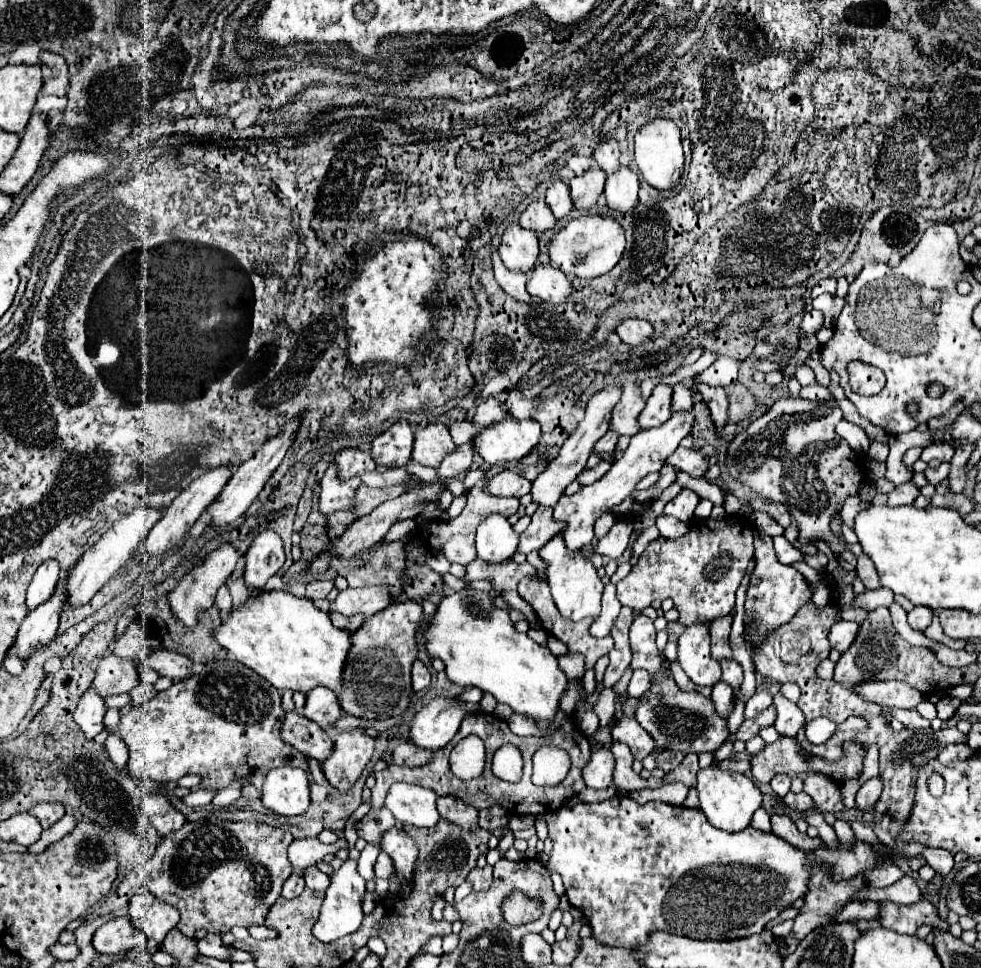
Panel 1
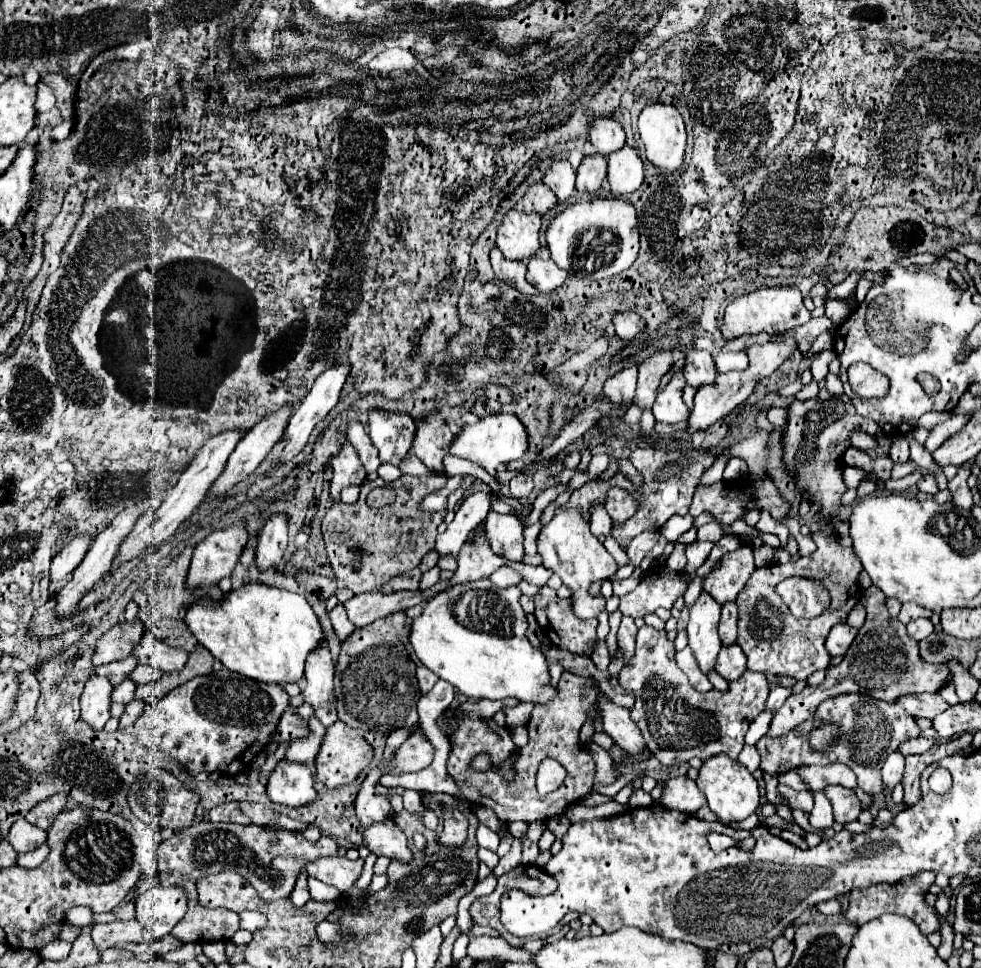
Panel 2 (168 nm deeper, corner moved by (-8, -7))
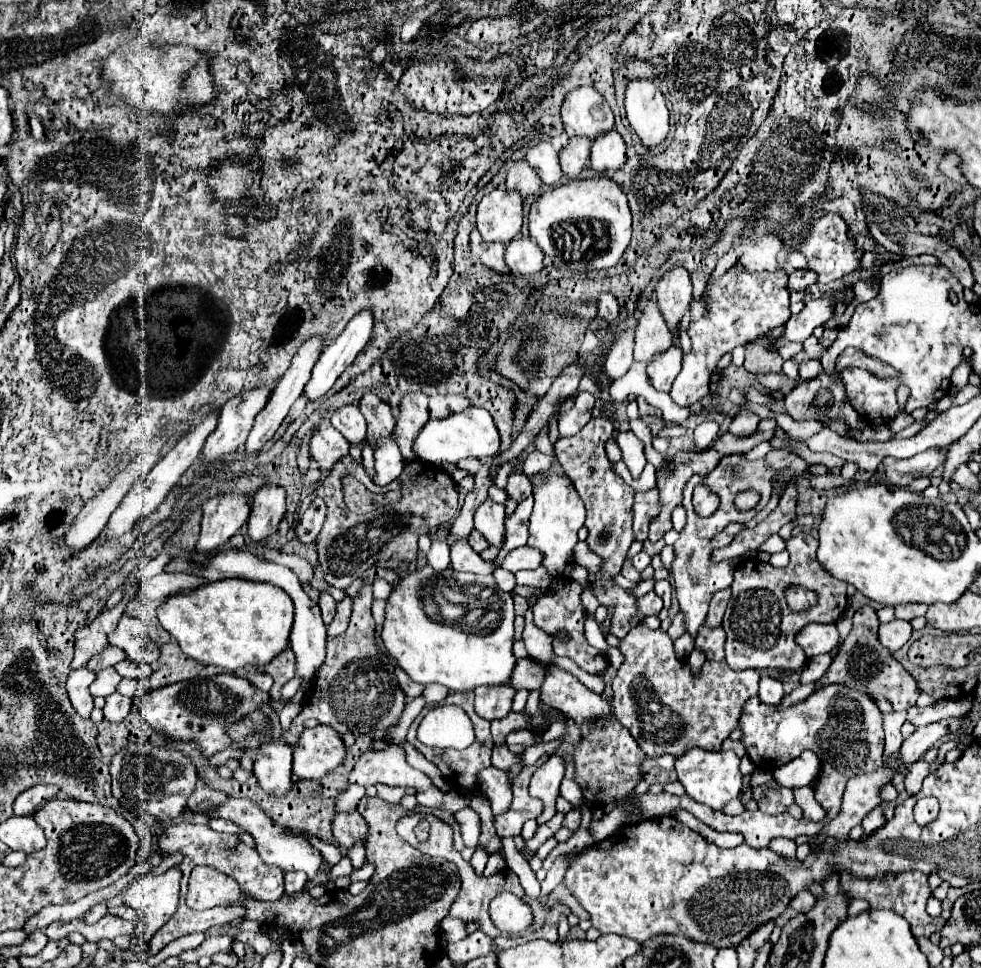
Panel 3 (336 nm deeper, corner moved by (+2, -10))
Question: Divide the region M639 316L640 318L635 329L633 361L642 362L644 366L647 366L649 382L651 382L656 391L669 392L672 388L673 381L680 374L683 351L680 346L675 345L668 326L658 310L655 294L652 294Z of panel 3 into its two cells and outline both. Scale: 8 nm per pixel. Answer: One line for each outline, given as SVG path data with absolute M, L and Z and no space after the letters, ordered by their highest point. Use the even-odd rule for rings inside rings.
M652 294L639 316L635 329L633 361L642 362L647 366L657 354L665 353L675 342L658 310L655 294Z
M673 345L665 353L657 354L647 365L649 382L656 391L669 392L673 381L680 374L683 351L680 346Z

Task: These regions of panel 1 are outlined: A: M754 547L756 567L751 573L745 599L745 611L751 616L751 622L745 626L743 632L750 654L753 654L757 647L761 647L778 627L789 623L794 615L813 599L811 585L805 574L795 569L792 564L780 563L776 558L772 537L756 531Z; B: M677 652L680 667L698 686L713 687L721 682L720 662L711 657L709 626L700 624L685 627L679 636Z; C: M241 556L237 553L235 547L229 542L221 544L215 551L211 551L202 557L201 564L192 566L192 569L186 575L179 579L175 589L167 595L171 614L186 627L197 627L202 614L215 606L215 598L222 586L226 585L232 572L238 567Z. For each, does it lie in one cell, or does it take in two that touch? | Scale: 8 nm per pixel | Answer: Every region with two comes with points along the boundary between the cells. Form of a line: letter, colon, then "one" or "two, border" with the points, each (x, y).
A: one
B: one
C: one

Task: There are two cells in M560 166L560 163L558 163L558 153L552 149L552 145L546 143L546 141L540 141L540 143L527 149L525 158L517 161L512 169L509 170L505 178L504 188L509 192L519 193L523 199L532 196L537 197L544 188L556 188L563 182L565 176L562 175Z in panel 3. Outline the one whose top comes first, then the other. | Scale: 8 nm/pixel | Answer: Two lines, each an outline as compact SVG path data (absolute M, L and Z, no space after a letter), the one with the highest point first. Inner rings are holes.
M540 141L527 149L525 161L528 162L528 166L535 169L546 189L556 188L565 179L560 169L561 165L558 163L558 153L546 141Z
M522 158L509 170L505 178L504 188L509 192L519 193L524 199L539 196L544 186L543 181L540 180L535 169L528 166L528 162L525 161L525 158Z

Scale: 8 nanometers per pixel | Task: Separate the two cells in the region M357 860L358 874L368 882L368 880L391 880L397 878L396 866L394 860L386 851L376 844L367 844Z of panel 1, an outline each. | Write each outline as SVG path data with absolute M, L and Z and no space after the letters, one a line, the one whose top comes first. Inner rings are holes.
M367 844L362 851L360 851L360 857L357 860L358 874L368 882L368 880L376 880L376 874L374 872L375 863L378 860L381 847L376 844Z
M380 849L380 854L378 855L378 860L374 866L375 876L378 879L391 880L392 878L397 878L396 866L394 865L394 860L390 858L390 855L386 854L386 851Z

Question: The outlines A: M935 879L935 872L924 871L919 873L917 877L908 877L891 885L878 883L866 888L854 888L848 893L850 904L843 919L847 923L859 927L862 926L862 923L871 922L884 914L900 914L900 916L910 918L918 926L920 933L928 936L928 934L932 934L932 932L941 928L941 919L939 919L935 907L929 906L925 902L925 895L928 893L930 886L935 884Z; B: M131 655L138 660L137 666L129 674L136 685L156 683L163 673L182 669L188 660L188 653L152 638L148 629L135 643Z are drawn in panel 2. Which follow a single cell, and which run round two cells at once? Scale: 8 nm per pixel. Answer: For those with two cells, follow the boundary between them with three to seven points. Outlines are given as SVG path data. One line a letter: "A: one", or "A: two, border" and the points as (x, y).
A: one
B: two, border (138, 663), (142, 662), (156, 666), (163, 672)

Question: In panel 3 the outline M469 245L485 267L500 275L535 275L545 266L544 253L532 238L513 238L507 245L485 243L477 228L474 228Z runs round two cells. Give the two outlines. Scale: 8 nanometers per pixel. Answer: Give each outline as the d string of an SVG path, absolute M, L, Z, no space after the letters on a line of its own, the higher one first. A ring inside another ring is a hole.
M474 228L470 234L469 245L472 253L479 257L485 267L500 275L511 274L505 261L505 245L485 243L477 228Z
M513 238L505 245L505 261L512 275L535 275L544 269L544 253L532 238Z

